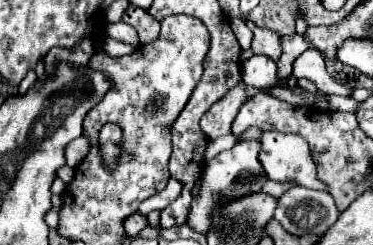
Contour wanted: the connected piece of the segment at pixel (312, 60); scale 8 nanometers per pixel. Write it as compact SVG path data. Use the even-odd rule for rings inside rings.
M306 49L304 53L300 53L294 61L294 71L292 71L294 77L306 77L310 79L312 83L316 83L316 87L322 91L322 93L336 93L336 95L344 95L344 97L350 97L352 95L352 87L346 87L346 85L340 85L336 83L328 71L326 71L326 65L322 61L322 53L316 51L316 49Z

